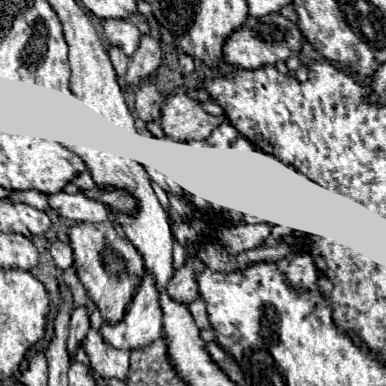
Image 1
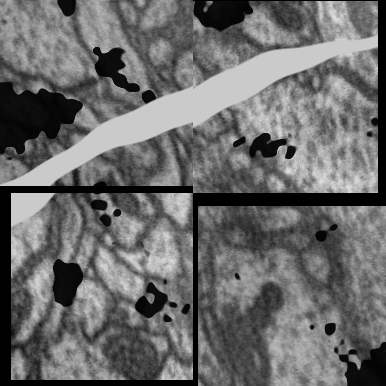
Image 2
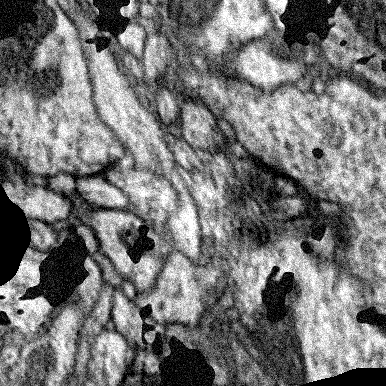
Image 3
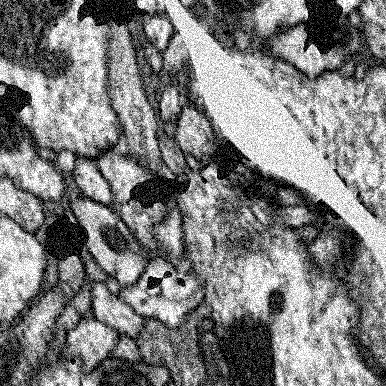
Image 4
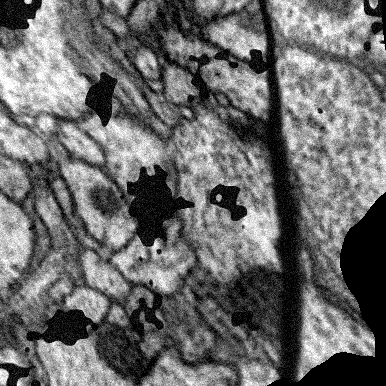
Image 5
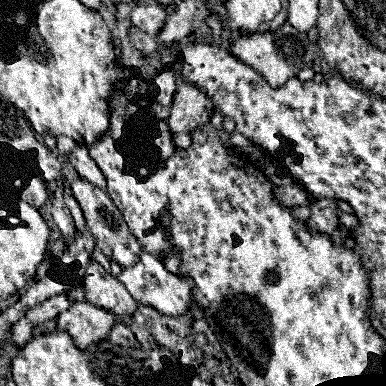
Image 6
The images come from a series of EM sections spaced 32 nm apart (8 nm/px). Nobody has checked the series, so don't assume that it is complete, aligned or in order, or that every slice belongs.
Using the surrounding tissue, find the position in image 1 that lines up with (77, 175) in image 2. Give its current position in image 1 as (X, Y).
(73, 252)

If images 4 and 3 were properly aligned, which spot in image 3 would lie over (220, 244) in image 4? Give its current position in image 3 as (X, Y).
(234, 238)

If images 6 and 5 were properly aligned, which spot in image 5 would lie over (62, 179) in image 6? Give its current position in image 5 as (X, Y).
(47, 159)

